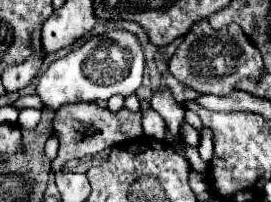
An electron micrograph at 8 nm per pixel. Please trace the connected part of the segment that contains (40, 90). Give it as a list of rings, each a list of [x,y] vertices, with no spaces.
[[[125,29],[107,31],[93,39],[87,39],[81,47],[69,55],[53,61],[37,83],[37,97],[41,97],[43,111],[57,113],[71,103],[91,103],[97,99],[109,99],[113,95],[131,95],[143,81],[145,57],[141,39]]]

